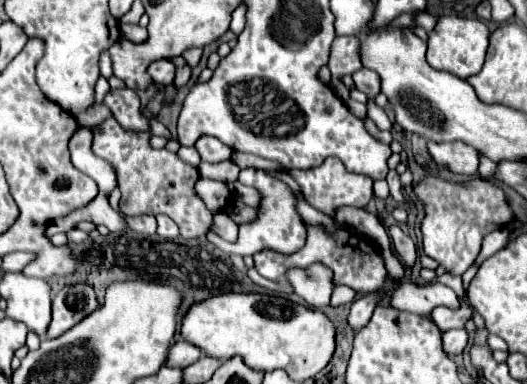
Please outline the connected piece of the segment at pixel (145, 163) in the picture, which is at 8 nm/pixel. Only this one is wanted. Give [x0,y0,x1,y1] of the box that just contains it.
[94,118,212,238]

